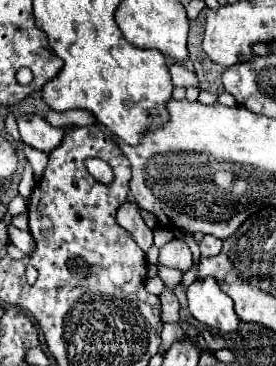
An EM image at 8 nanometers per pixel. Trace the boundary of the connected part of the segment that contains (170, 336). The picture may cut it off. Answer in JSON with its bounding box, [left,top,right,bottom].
[161,324,185,350]

